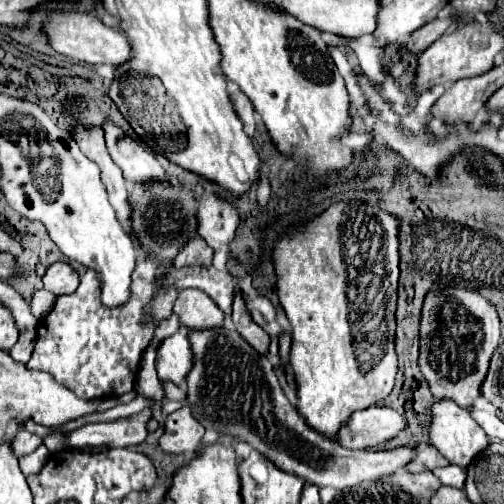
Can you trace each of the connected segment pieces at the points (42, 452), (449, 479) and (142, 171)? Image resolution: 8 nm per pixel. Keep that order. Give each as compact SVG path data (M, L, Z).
M41 444L35 452L25 454L25 456L21 456L21 458L19 458L21 472L23 472L25 476L29 476L29 472L37 472L37 470L41 470L47 458L49 458L49 450Z
M451 464L451 466L445 466L445 468L435 468L433 474L435 474L445 486L463 488L463 484L465 484L465 470L459 468L457 464Z
M103 120L105 142L113 162L121 168L125 180L149 182L149 180L169 180L157 158L147 152L139 140L125 134L111 120Z

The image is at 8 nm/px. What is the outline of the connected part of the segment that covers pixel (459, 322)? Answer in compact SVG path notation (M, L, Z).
M431 288L423 300L419 328L419 370L425 376L431 394L469 408L481 396L481 380L485 380L499 336L499 316L489 300L465 288Z

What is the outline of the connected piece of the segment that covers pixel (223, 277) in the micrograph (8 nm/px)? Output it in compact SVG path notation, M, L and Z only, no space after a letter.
M223 244L218 252L214 254L213 262L208 268L169 268L169 278L167 282L175 284L179 290L181 288L199 288L211 296L213 302L225 312L227 324L229 326L229 312L235 296L235 286L233 286L233 276L226 269L229 245Z

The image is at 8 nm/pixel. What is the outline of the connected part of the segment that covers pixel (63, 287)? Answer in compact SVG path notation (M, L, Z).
M55 262L53 266L47 268L47 272L43 276L43 284L55 296L73 294L77 290L77 286L79 286L79 274L71 268L71 264Z

